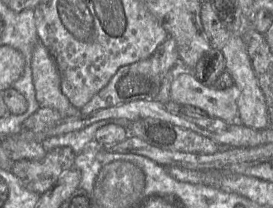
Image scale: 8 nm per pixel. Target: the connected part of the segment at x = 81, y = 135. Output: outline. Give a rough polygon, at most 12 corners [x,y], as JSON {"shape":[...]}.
{"shape":[[110,118],[42,141],[46,151],[70,147],[79,154],[106,124],[128,129],[130,121]]}

